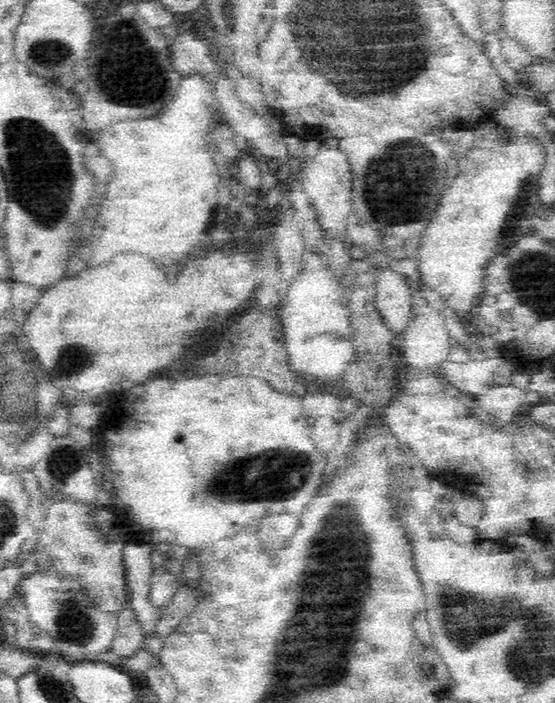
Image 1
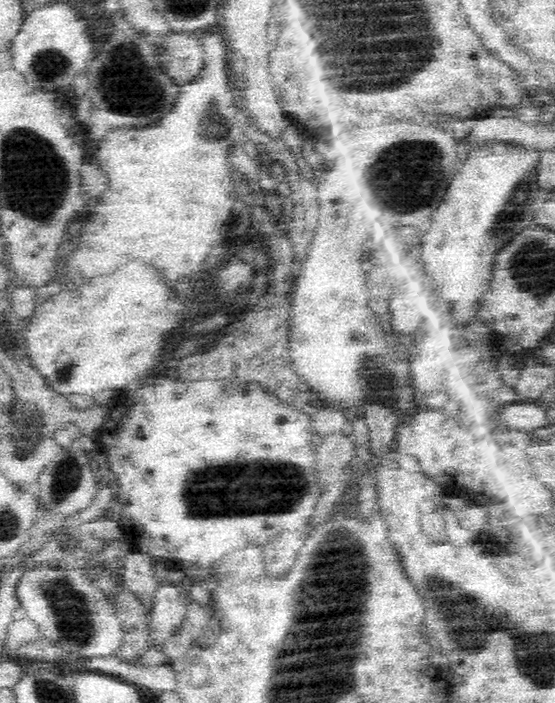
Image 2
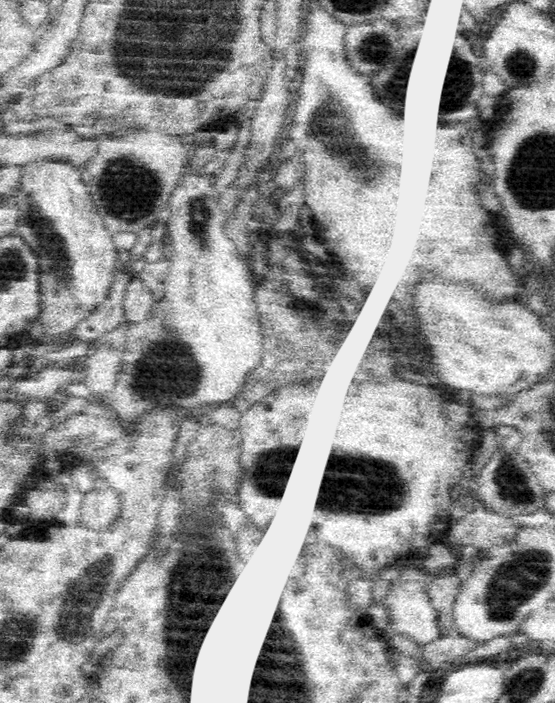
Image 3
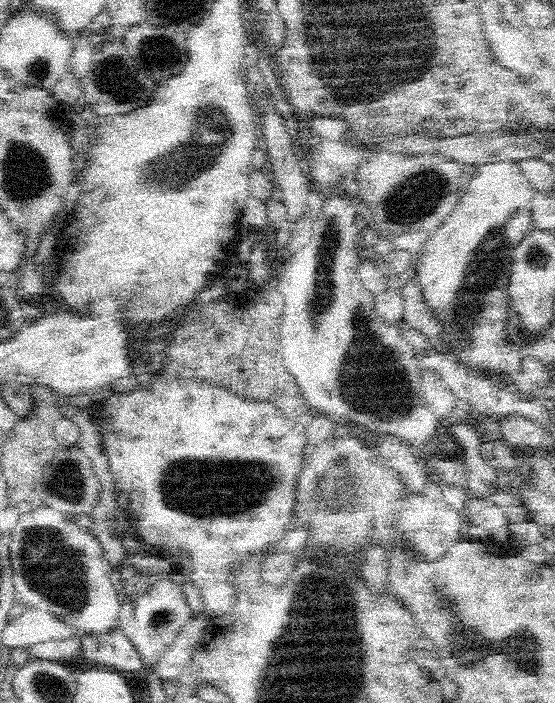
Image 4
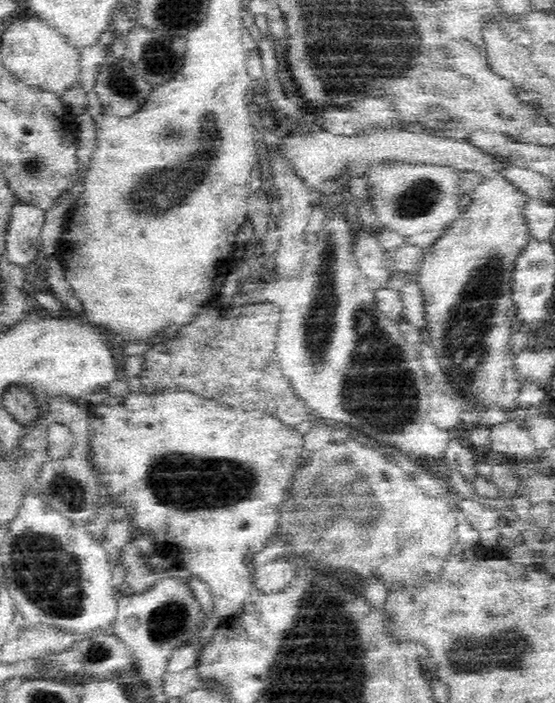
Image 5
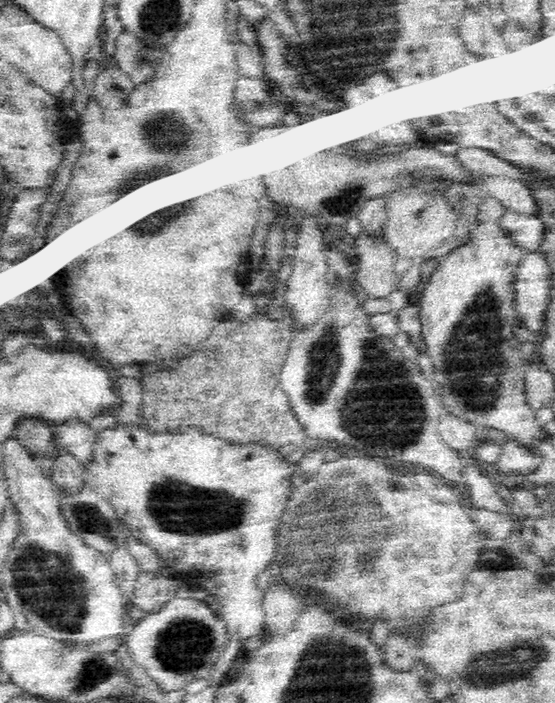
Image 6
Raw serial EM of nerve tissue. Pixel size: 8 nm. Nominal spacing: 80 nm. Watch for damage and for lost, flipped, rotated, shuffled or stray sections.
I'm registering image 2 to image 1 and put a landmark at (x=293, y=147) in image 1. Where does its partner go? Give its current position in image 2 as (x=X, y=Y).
(x=303, y=148)

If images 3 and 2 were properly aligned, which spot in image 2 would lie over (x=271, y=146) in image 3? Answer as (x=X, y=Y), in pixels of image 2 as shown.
(x=270, y=152)

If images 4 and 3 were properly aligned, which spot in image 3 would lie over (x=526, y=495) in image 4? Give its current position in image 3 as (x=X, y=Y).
(x=3, y=478)

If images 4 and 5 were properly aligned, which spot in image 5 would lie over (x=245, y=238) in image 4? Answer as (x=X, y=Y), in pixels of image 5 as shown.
(x=235, y=255)

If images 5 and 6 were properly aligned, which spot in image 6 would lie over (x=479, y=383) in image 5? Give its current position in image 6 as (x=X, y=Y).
(x=488, y=395)

